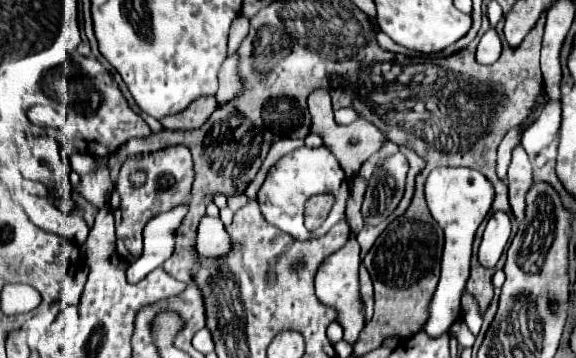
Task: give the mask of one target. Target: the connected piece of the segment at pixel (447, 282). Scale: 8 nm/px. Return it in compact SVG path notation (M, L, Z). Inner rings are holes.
M435 168L425 180L425 200L431 210L431 216L445 232L445 248L441 258L441 278L427 308L429 316L423 326L423 332L427 336L441 336L459 318L459 296L469 278L471 244L475 238L475 230L491 208L493 186L481 172L471 168Z

